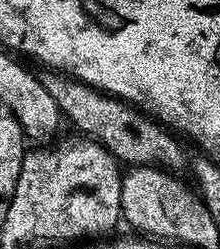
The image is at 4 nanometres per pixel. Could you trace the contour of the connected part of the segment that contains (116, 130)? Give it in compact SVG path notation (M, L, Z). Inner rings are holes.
M44 70L38 77L44 88L51 93L52 100L55 100L63 117L78 129L75 131L100 143L119 163L127 167L156 166L177 175L183 173L185 166L187 169L188 158L186 162L186 154L177 142L179 139L149 113L113 98L105 91L92 89L59 71Z

